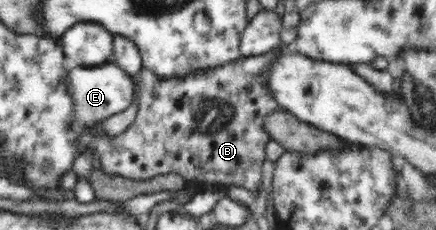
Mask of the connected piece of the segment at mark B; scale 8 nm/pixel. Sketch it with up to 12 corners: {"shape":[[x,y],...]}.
{"shape":[[281,46],[182,78],[141,68],[103,173],[262,188]]}

